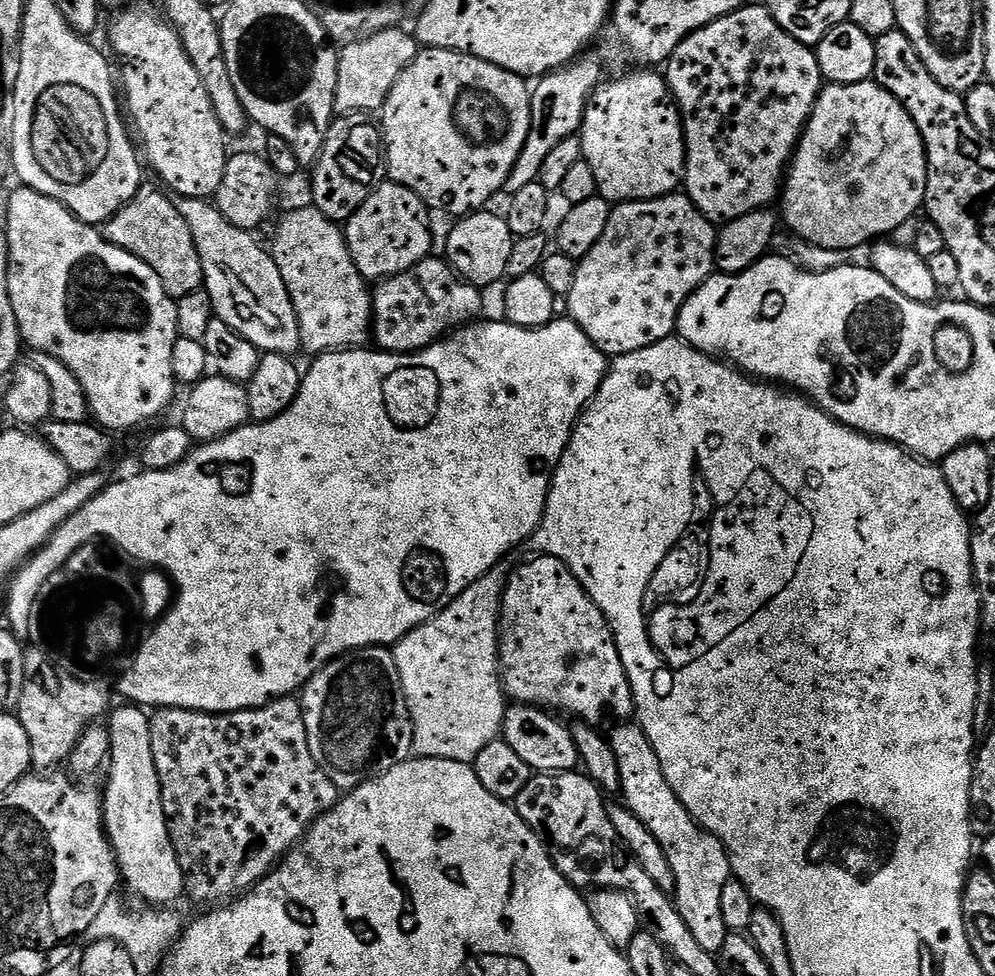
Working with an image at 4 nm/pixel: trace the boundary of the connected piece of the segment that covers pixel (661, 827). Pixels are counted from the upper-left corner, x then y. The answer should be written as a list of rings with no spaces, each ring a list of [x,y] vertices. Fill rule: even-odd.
[[[620,722],[615,725],[612,736],[607,737],[608,744],[618,754],[618,772],[622,774],[622,786],[619,793],[622,795],[623,803],[658,838],[658,846],[662,846],[662,854],[670,862],[670,870],[674,870],[674,882],[676,891],[674,903],[682,914],[682,922],[690,926],[690,934],[694,934],[694,942],[702,946],[702,950],[718,954],[724,949],[726,938],[730,935],[726,922],[722,922],[722,886],[732,876],[732,863],[728,860],[728,852],[724,844],[714,834],[710,834],[700,826],[695,818],[682,806],[678,794],[666,782],[666,774],[662,774],[662,766],[658,762],[658,754],[654,754],[654,746],[650,746],[650,738],[640,729],[639,723]]]

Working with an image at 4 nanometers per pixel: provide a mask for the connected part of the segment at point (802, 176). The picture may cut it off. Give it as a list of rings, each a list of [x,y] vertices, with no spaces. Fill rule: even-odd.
[[[875,82],[862,84],[828,84],[821,87],[820,96],[808,120],[804,133],[800,135],[800,143],[792,153],[791,161],[786,169],[782,191],[778,197],[778,212],[791,235],[802,238],[806,242],[814,242],[814,246],[826,246],[826,250],[846,250],[847,248],[863,249],[869,242],[877,238],[887,237],[895,228],[909,223],[912,215],[921,211],[926,182],[928,181],[928,159],[924,153],[924,143],[918,134],[918,126],[910,118],[910,114],[900,105],[898,98],[894,98],[885,88]]]

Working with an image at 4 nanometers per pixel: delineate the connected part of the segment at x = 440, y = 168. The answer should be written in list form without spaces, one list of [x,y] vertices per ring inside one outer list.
[[[424,48],[417,51],[414,62],[410,62],[410,66],[406,66],[406,70],[402,70],[398,82],[394,82],[394,90],[390,90],[388,101],[382,109],[383,116],[382,147],[386,153],[386,172],[391,183],[401,184],[414,190],[414,194],[418,194],[418,198],[422,198],[429,209],[448,208],[452,218],[463,218],[471,213],[481,211],[487,205],[484,203],[496,191],[499,193],[503,189],[510,170],[514,168],[514,162],[518,162],[518,158],[526,146],[526,138],[530,134],[532,125],[532,93],[529,81],[525,77],[502,70],[482,58],[474,58],[467,56],[464,52],[455,52],[445,48]]]

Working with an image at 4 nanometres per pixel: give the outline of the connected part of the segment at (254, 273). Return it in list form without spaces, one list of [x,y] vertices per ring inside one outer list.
[[[176,196],[174,203],[178,214],[190,226],[192,237],[198,250],[198,258],[202,262],[204,271],[203,291],[210,294],[213,315],[220,319],[236,333],[242,334],[244,338],[251,342],[261,353],[272,352],[284,355],[295,355],[298,352],[301,342],[301,332],[298,326],[297,312],[294,310],[293,300],[282,279],[280,269],[278,269],[276,259],[271,251],[264,248],[255,240],[253,233],[246,228],[239,228],[230,222],[216,209],[215,203],[208,200],[195,200],[189,196]]]

